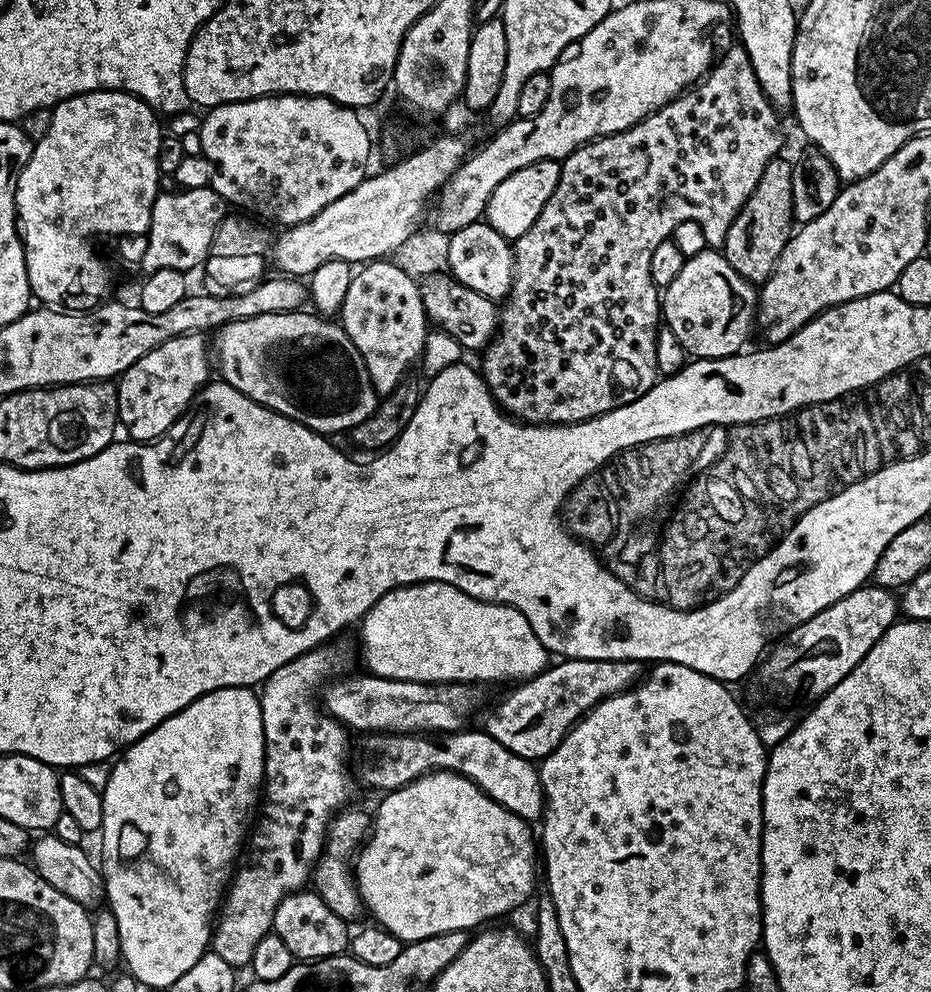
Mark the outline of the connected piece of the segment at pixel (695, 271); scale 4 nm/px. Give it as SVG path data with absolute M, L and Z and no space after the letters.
M705 250L694 254L685 259L682 270L674 277L674 282L670 282L668 288L663 289L662 292L662 320L670 330L674 332L675 338L684 348L685 353L689 357L699 358L702 360L717 360L718 358L726 358L727 356L735 356L745 347L744 344L751 338L752 332L754 336L754 329L757 327L756 323L756 307L758 305L758 288L757 285L750 283L746 278L742 278L742 274L738 274L738 270L734 270L734 266L730 266L730 262L726 262L723 251L720 250Z

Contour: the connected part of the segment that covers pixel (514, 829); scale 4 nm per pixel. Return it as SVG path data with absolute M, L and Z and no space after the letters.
M428 772L417 780L411 780L406 786L391 789L388 796L372 816L372 826L360 850L354 857L354 879L356 889L360 892L360 898L364 902L365 909L370 913L377 925L384 928L390 934L394 934L402 942L411 942L430 938L434 934L446 934L447 932L468 932L487 925L495 916L503 912L512 912L519 904L524 904L533 895L532 887L536 884L536 868L538 872L538 844L532 841L532 832L529 821L516 816L510 810L498 806L494 798L490 798L474 782L470 782L457 772Z

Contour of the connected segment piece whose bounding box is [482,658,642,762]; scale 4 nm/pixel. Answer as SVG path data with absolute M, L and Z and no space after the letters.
M569 660L559 662L523 682L485 718L483 731L490 733L506 750L539 762L562 742L573 724L578 723L598 702L625 692L641 679L639 660Z

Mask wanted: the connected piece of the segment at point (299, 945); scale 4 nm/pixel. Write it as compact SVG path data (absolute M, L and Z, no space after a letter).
M301 890L284 896L274 910L272 932L290 949L290 954L297 961L321 960L347 953L350 948L350 928L315 890Z

